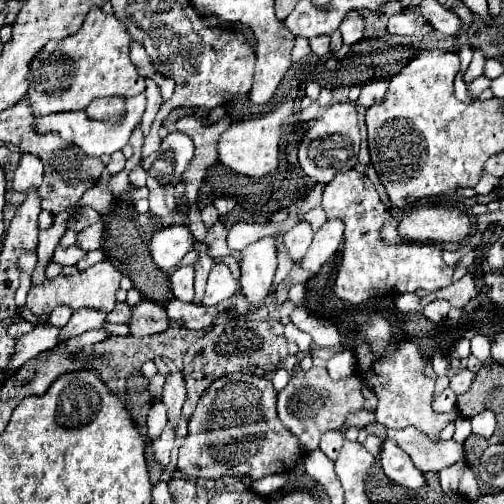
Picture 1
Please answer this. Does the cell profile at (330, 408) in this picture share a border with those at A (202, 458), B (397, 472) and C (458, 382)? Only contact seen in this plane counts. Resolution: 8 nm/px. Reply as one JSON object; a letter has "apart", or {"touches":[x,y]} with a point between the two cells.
{"A":{"touches":[286,426]},"B":"apart","C":"apart"}

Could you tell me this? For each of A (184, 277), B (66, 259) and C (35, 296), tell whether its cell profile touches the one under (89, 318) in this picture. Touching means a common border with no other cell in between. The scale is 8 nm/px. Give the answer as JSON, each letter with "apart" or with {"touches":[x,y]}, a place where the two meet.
{"A":"apart","B":"apart","C":{"touches":[92,308]}}

